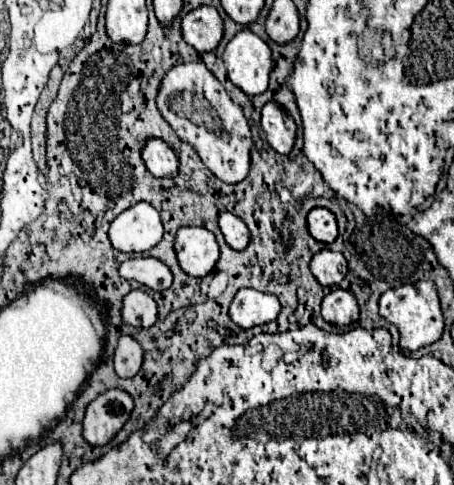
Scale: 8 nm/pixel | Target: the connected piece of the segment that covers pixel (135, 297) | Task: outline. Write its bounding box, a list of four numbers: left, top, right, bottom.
[123,289,157,327]

